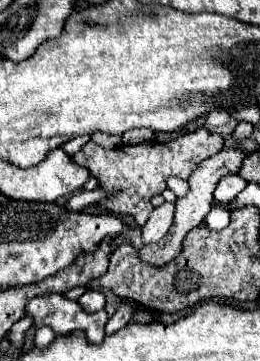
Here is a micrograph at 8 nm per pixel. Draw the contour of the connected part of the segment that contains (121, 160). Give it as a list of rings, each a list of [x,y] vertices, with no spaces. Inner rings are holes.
[[[199,127],[167,143],[145,141],[137,145],[121,145],[117,149],[103,149],[101,145],[87,141],[77,153],[69,157],[73,163],[89,169],[89,173],[99,181],[99,187],[105,193],[109,193],[109,199],[97,203],[101,209],[119,215],[131,215],[137,225],[145,225],[149,213],[153,211],[151,197],[167,189],[165,185],[167,177],[187,179],[201,161],[213,157],[221,149],[223,149],[223,137]]]

